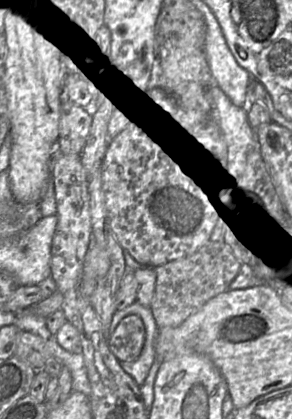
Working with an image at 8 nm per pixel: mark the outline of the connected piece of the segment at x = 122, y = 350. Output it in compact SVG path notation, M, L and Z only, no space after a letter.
M136 314L122 318L110 335L108 346L119 362L132 362L140 355L145 342L145 326Z

